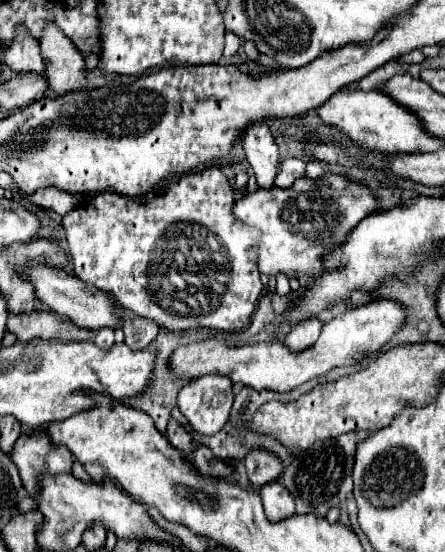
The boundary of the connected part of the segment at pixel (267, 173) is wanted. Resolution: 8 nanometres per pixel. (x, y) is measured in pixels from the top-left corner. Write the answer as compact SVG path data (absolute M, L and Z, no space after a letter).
M264 121L252 123L244 127L242 147L246 151L246 159L254 169L256 181L262 189L270 189L274 185L274 177L280 167L280 151L274 143L274 137Z

